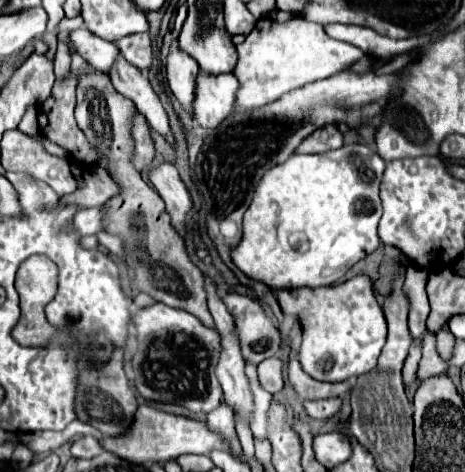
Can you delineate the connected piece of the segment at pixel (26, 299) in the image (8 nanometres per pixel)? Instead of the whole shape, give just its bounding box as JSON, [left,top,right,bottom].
[13,255,58,346]

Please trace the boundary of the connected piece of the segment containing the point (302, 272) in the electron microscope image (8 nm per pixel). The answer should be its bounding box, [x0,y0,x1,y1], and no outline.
[233,144,385,290]

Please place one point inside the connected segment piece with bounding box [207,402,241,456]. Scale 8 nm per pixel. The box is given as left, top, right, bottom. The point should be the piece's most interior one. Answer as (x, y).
(220, 420)

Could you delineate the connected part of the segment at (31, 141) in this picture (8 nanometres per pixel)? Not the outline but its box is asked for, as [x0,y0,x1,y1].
[1,128,77,196]

